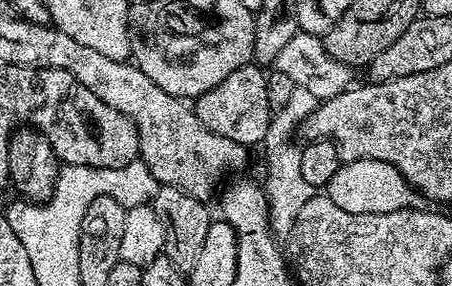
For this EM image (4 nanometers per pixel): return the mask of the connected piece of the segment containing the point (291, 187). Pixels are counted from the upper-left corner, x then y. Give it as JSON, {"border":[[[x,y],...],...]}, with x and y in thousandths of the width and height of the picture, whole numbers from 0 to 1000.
{"border":[[[653,301],[631,378],[606,388],[595,434],[595,462],[577,500],[580,521],[591,521],[591,636],[586,675],[595,713],[595,769],[600,808],[613,825],[633,825],[657,769],[657,741],[677,706],[697,689],[699,654],[688,650],[666,619],[666,521],[644,500],[644,479],[655,479],[662,441],[697,388],[701,346],[692,322],[677,308]]]}

